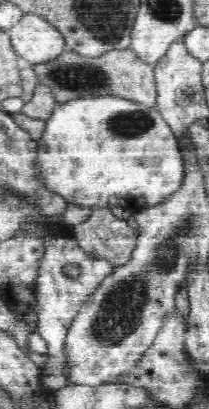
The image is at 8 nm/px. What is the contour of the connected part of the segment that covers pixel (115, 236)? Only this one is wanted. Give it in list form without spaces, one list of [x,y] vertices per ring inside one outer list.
[[[107,207],[94,209],[86,221],[69,224],[67,233],[84,256],[90,259],[102,259],[113,266],[125,264],[129,260],[130,252],[137,240],[137,231],[134,226],[124,219],[118,219]]]

